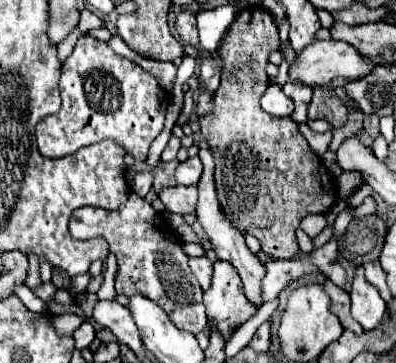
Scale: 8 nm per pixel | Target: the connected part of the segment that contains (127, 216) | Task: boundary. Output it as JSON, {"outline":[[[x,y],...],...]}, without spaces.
{"outline":[[[131,194],[125,206],[119,210],[103,210],[103,208],[77,208],[71,214],[69,230],[73,238],[85,240],[103,236],[109,242],[109,252],[117,256],[117,276],[115,290],[117,294],[135,296],[141,294],[157,302],[171,322],[179,330],[201,332],[207,326],[207,314],[203,306],[203,290],[189,268],[189,256],[183,252],[183,242],[169,228],[167,220],[153,210],[137,194]]]}

